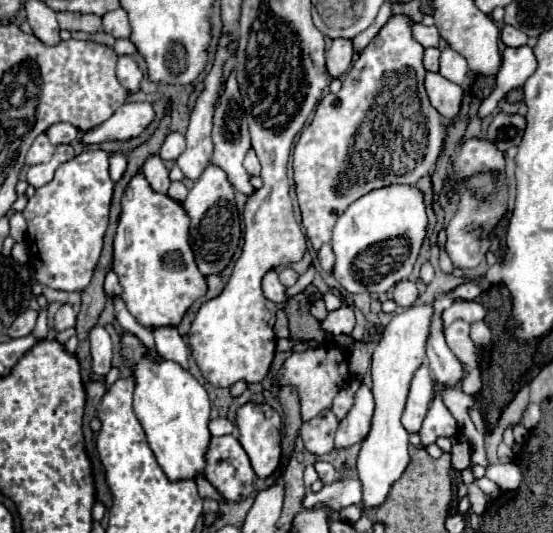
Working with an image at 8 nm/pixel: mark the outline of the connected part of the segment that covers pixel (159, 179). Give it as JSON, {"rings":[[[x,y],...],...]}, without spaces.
{"rings":[[[150,156],[142,168],[150,188],[154,192],[160,192],[160,194],[166,194],[168,192],[168,186],[170,186],[170,180],[168,180],[168,170],[164,166],[164,162],[160,160],[160,156]]]}

